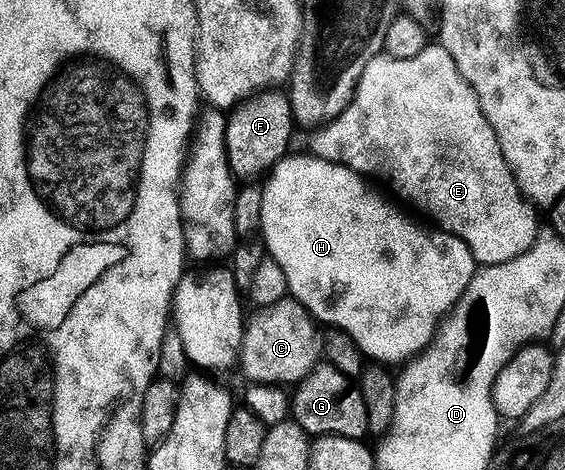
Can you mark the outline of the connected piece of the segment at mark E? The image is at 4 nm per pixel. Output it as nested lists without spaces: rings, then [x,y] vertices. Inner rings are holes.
[[[427,44],[422,51],[416,53],[416,56],[407,59],[394,59],[383,52],[378,57],[368,60],[368,64],[364,68],[364,76],[360,76],[360,80],[356,84],[356,92],[352,96],[348,108],[344,108],[344,112],[340,112],[340,116],[336,116],[325,126],[315,129],[311,134],[314,135],[310,138],[309,153],[313,157],[327,158],[330,162],[338,162],[340,165],[352,168],[356,173],[369,176],[371,179],[383,178],[400,197],[407,198],[416,209],[423,210],[437,229],[446,230],[452,236],[464,240],[464,244],[468,244],[468,248],[472,252],[475,263],[491,266],[500,264],[504,260],[512,260],[516,256],[520,256],[520,252],[524,252],[536,240],[540,229],[539,211],[533,204],[526,201],[525,196],[520,192],[520,188],[512,176],[512,168],[508,168],[508,160],[504,160],[504,152],[500,152],[500,140],[496,140],[496,132],[492,132],[492,124],[488,124],[488,120],[480,108],[480,100],[476,96],[476,92],[468,84],[468,80],[464,80],[460,76],[460,68],[456,68],[456,60],[452,60],[450,53],[441,44],[434,44],[434,46]]]

